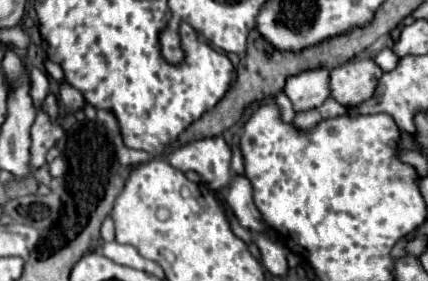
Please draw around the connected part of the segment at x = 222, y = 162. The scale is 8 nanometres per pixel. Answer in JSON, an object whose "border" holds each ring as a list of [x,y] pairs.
{"border":[[[221,135],[189,141],[171,151],[167,161],[179,171],[197,171],[213,191],[231,181],[231,149]]]}

